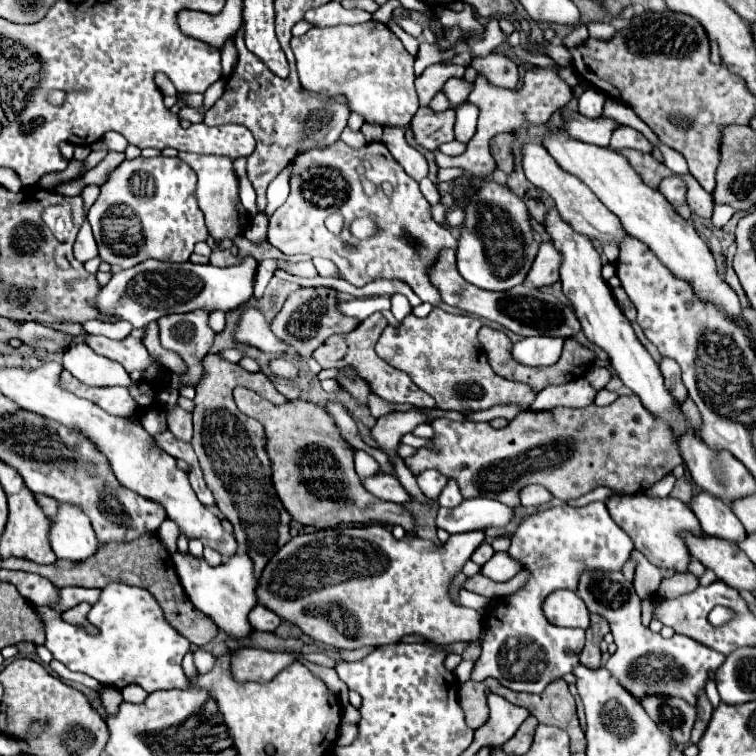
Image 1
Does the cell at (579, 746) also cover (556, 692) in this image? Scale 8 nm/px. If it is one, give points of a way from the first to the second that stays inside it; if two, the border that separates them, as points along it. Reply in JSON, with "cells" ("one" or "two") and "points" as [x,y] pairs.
{"cells":"one","points":[[572,717]]}

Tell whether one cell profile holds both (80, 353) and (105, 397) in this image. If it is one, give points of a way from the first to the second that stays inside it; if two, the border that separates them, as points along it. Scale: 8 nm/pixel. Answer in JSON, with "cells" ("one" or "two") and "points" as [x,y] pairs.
{"cells":"two","points":[[64,369],[71,372],[77,380],[80,380],[87,386],[103,388],[124,386],[129,389]]}

